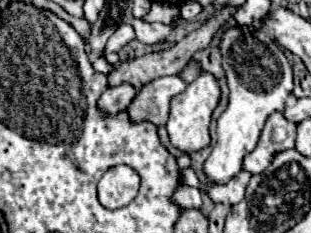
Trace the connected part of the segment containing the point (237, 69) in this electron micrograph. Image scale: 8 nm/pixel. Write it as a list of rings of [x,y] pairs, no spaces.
[[[240,25],[224,29],[220,55],[230,95],[226,111],[218,117],[218,143],[204,163],[204,171],[212,183],[226,183],[242,169],[242,157],[256,147],[266,119],[286,107],[286,99],[294,89],[292,67],[274,37],[264,29],[246,31]]]

